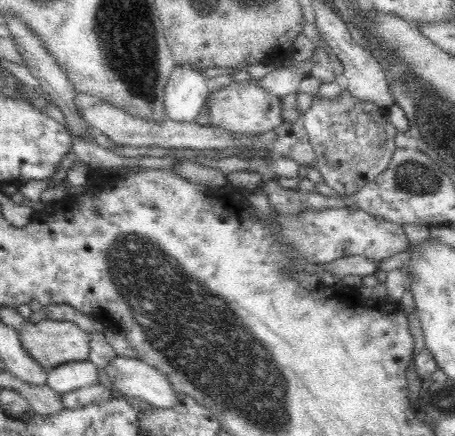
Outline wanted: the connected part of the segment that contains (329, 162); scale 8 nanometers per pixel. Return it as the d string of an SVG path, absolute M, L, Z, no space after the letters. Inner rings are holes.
M344 88L337 99L314 96L311 105L303 112L303 126L308 132L310 144L314 147L317 160L317 170L323 178L323 182L341 195L353 195L367 182L376 178L390 162L390 156L394 152L394 136L397 129L391 124L388 116L388 108L377 104L356 99L350 95L350 91Z

